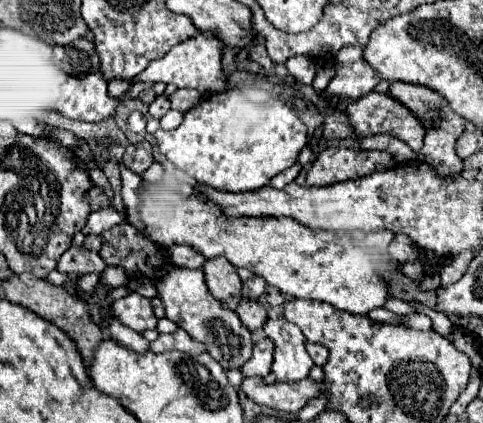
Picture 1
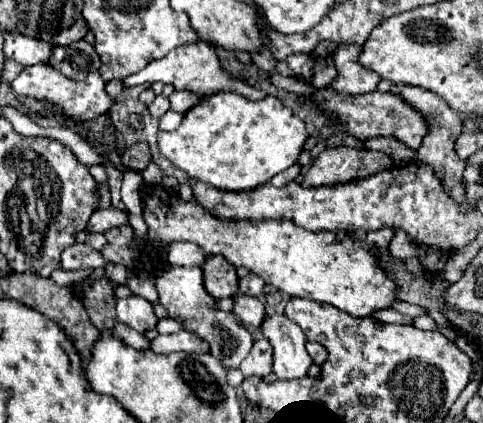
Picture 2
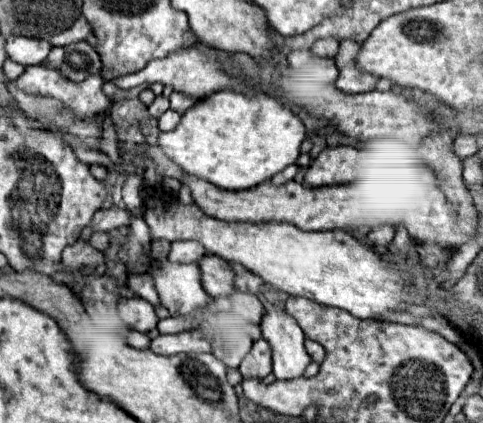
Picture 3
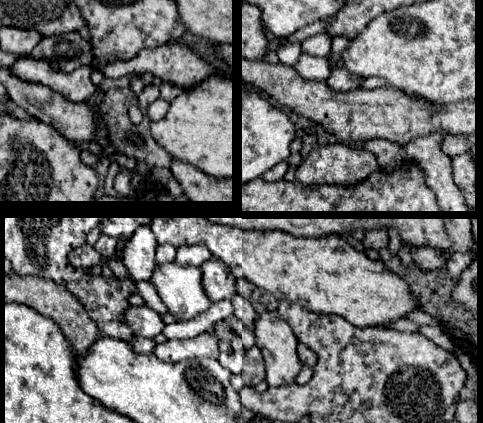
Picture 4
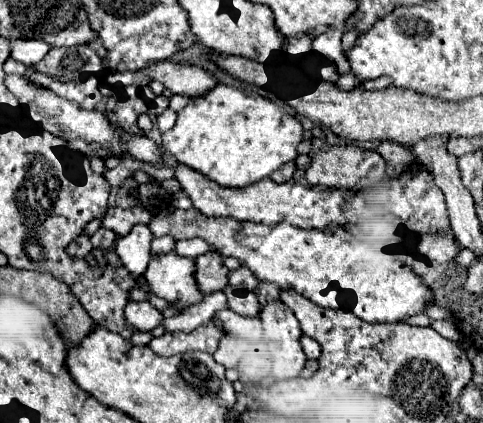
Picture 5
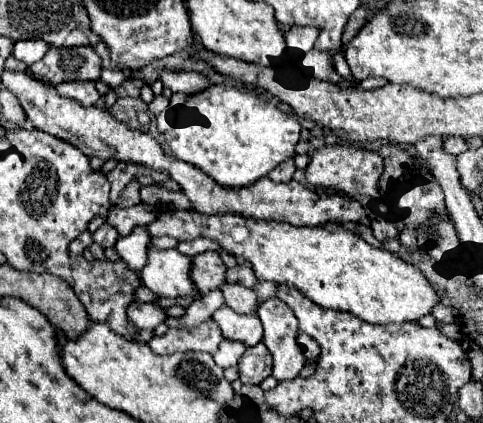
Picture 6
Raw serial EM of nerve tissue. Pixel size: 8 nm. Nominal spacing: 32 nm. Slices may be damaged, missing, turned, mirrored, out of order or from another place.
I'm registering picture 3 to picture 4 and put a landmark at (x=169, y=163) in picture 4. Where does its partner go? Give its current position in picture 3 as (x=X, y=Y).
(x=179, y=174)

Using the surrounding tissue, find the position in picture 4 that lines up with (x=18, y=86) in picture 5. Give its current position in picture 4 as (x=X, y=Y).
(x=8, y=75)

